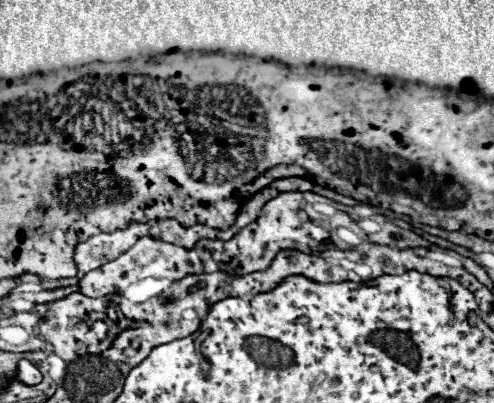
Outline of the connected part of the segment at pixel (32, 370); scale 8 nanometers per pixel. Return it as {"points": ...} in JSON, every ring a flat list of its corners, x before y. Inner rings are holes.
{"points":[[21,360,19,362,19,380,23,380,25,384,39,384,39,380,43,378,41,372,29,362,29,360]]}

